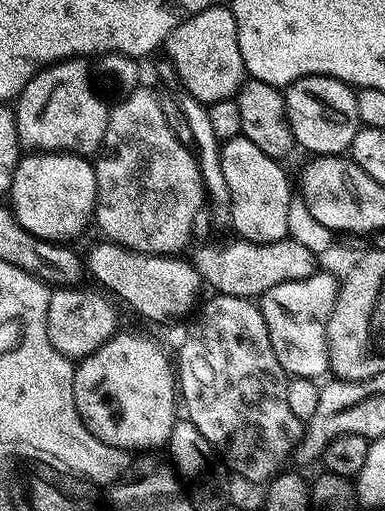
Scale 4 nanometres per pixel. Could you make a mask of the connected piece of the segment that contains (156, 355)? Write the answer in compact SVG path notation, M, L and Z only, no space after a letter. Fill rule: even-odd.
M121 330L78 364L81 365L72 369L77 414L99 442L134 454L149 454L152 448L164 449L168 445L179 419L179 381L174 361L159 341L141 332Z

